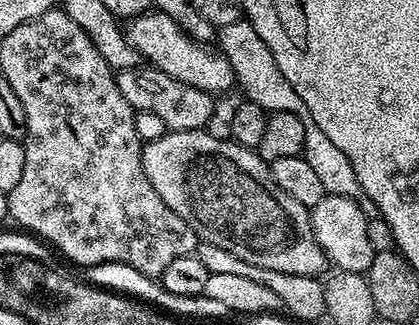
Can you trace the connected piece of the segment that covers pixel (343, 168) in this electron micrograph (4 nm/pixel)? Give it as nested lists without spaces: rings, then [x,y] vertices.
[[[245,18],[237,19],[232,21],[232,25],[217,28],[216,47],[222,52],[228,65],[232,65],[237,88],[240,91],[242,89],[246,94],[243,96],[249,102],[260,105],[268,113],[271,111],[296,113],[296,117],[300,117],[300,121],[304,121],[304,133],[306,134],[304,154],[308,165],[312,165],[312,170],[324,184],[326,193],[336,197],[348,197],[352,201],[356,201],[356,205],[360,205],[366,220],[381,219],[382,214],[380,209],[376,209],[376,201],[372,201],[372,197],[365,195],[360,181],[356,181],[356,172],[352,170],[352,161],[348,161],[348,157],[344,157],[344,153],[340,153],[340,149],[336,149],[336,145],[332,145],[332,141],[328,141],[327,135],[320,133],[320,125],[316,125],[316,121],[312,121],[312,113],[308,113],[308,105],[304,105],[304,101],[300,101],[300,93],[296,93],[296,89],[292,89],[292,85],[288,85],[288,77],[284,77],[284,73],[280,73],[280,65],[276,65],[276,57],[272,57],[268,45],[264,45],[260,33],[256,33],[256,29],[252,29],[252,25],[246,22]]]

